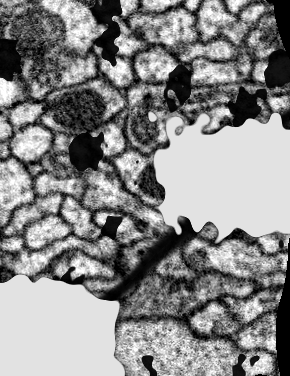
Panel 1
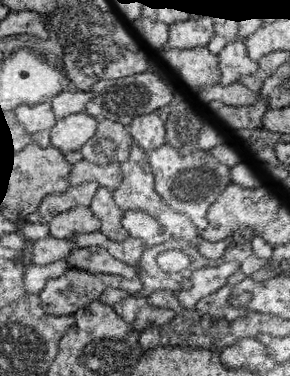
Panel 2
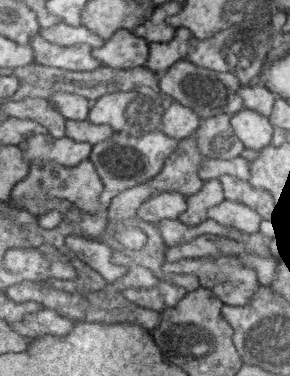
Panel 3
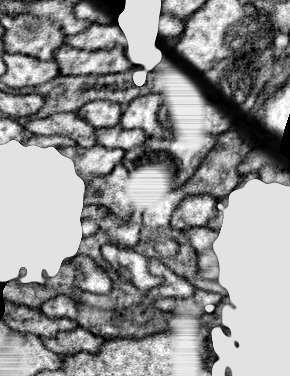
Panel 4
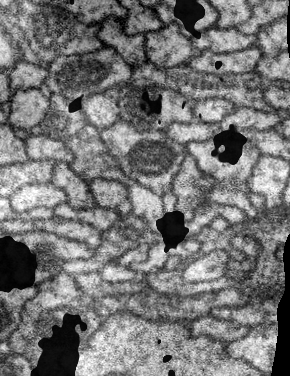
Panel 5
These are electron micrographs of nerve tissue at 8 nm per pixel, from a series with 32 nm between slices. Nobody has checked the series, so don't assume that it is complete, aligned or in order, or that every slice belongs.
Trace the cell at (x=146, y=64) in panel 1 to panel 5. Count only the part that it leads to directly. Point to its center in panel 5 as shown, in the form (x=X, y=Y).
(x=168, y=48)

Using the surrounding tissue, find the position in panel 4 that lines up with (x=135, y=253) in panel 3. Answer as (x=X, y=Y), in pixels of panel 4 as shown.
(x=168, y=261)

